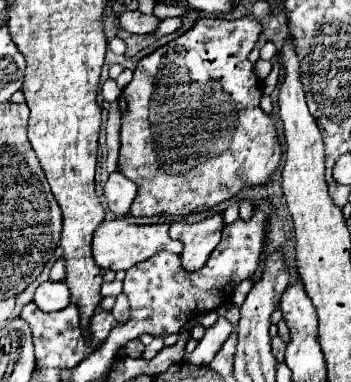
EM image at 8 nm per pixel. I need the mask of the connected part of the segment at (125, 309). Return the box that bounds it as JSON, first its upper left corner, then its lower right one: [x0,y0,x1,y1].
[111,293,130,322]

